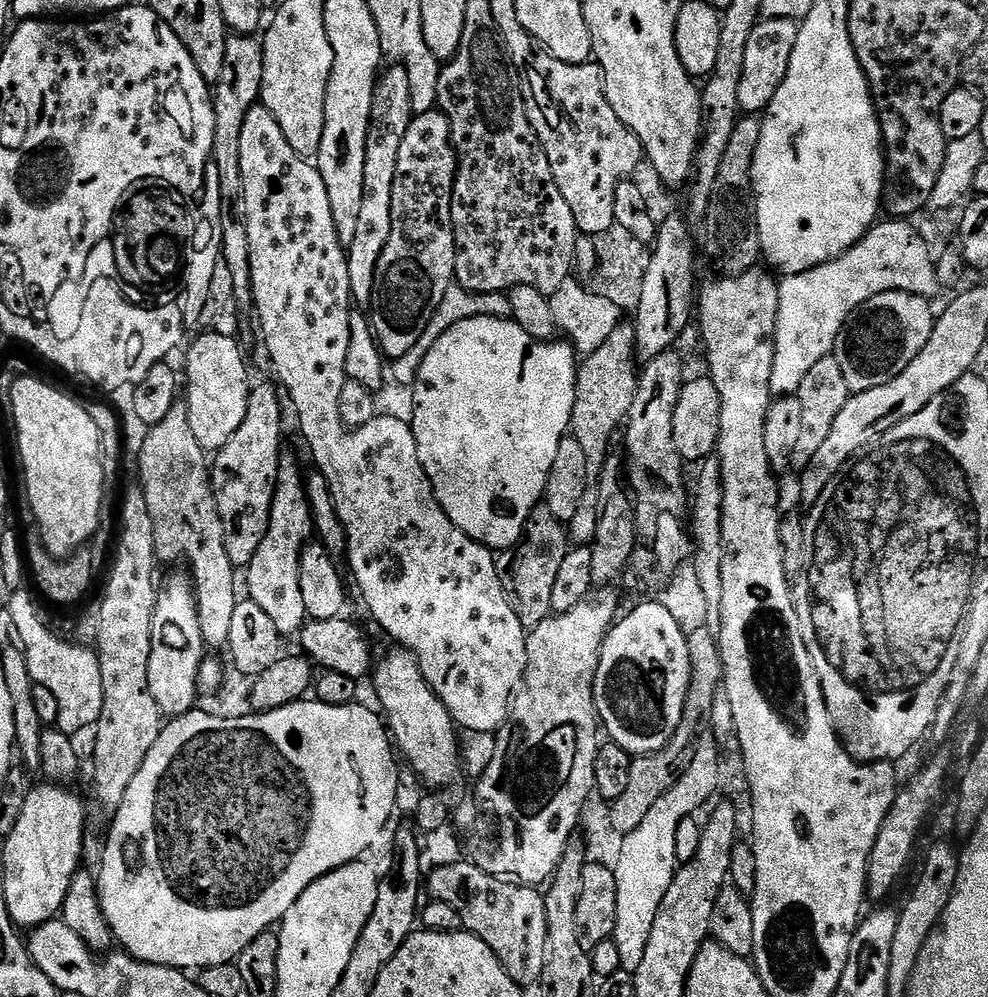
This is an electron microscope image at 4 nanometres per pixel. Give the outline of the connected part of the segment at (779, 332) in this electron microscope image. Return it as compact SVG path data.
M888 218L885 219L885 221L885 224L883 224L883 222L873 224L870 231L868 231L857 244L850 246L850 250L846 250L838 258L834 258L814 270L806 270L802 274L786 276L779 281L780 297L778 298L778 322L776 323L776 349L774 350L774 366L770 370L770 390L772 391L773 397L794 396L799 393L800 387L802 386L802 378L806 378L806 374L810 374L810 369L818 362L822 362L822 358L833 355L836 339L842 330L842 326L851 318L853 312L855 312L857 308L861 308L870 298L874 298L883 292L909 292L915 296L932 298L932 295L934 295L936 291L941 291L942 286L936 277L936 264L930 262L930 253L926 248L926 244L916 233L911 223L904 218Z

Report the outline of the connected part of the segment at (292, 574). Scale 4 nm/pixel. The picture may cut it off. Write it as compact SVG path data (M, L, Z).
M288 454L281 455L266 538L262 538L262 546L258 546L258 554L254 554L246 569L247 599L262 606L262 611L274 621L281 638L292 635L295 637L308 620L306 605L302 603L302 586L298 586L300 552L304 545L309 543L314 532L312 507L308 504L304 482L305 477L302 472L300 476L300 468L296 465L295 458Z

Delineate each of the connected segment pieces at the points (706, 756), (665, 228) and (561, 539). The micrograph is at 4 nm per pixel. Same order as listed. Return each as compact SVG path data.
M704 734L695 741L682 771L676 782L650 806L646 818L638 830L627 833L621 839L621 857L614 867L618 882L618 918L616 919L616 935L614 937L620 955L620 967L625 973L634 974L638 966L642 966L642 958L646 955L646 942L650 942L650 930L654 927L654 918L658 914L658 906L662 906L662 898L666 898L666 890L670 890L670 882L676 877L676 855L674 854L674 838L678 834L678 826L682 821L695 817L696 811L718 792L718 770L720 769L720 748L711 734Z
M673 214L667 222L659 227L655 243L650 248L650 266L646 269L646 276L642 283L642 298L634 313L634 323L637 330L636 356L641 361L652 360L658 354L669 351L672 344L683 337L689 328L691 318L694 316L694 293L697 291L696 284L696 252L698 256L698 244L692 241L692 232L684 220L679 220L679 215Z
M538 506L530 514L519 542L499 553L496 573L514 614L518 614L518 622L522 622L526 630L536 628L553 615L550 594L554 590L558 569L562 567L562 558L566 558L569 551L570 541L565 525L548 507Z

